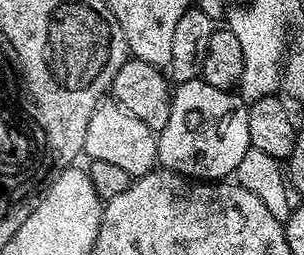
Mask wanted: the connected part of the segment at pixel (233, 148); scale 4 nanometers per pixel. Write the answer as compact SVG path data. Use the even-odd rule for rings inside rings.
M199 79L181 82L173 90L170 106L172 115L168 115L168 124L164 126L161 133L157 134L158 165L195 181L221 181L229 178L232 171L237 170L239 156L245 149L251 148L248 131L250 111L247 102L243 101L237 92L217 89Z

